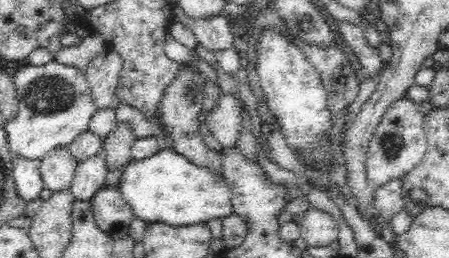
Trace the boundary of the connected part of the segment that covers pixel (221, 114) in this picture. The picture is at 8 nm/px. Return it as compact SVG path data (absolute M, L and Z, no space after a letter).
M222 94L216 105L206 116L209 132L221 146L235 146L235 141L241 128L241 108L239 100L231 95Z

